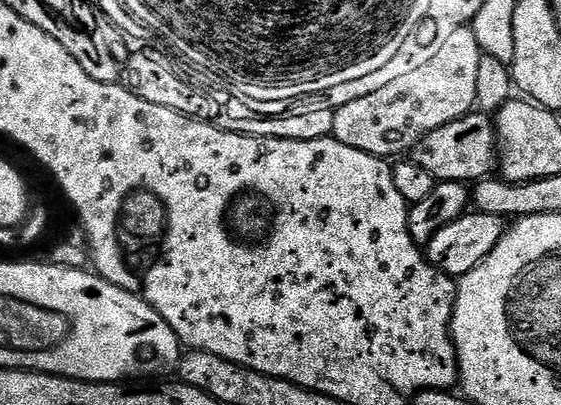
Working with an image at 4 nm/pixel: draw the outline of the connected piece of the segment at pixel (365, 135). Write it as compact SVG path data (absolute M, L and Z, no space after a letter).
M471 25L458 28L422 68L414 68L407 76L378 88L378 92L370 92L370 96L362 96L362 100L350 100L350 104L342 104L342 108L335 110L331 137L385 160L395 159L400 156L395 154L403 150L404 153L411 151L427 134L434 132L434 128L458 120L476 106L481 57Z

